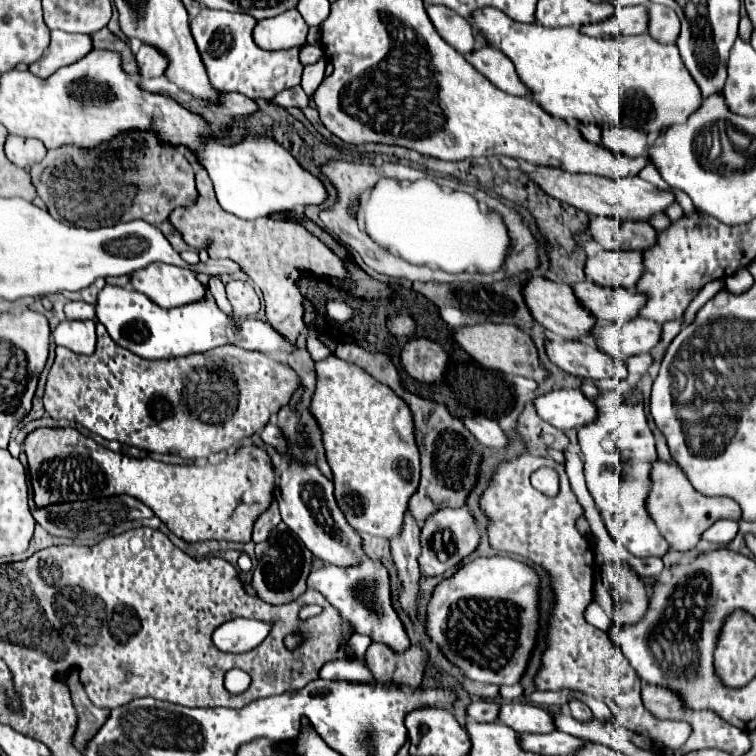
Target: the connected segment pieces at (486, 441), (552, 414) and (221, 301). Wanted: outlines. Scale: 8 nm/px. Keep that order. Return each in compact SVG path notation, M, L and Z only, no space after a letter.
M474 416L474 418L462 418L462 422L478 438L478 442L482 442L484 446L506 448L510 444L510 438L498 426L496 420L490 420L490 418L484 418L484 416Z
M554 390L534 400L536 412L560 430L572 430L594 422L598 408L582 390Z
M210 276L210 284L208 284L208 288L210 288L212 296L216 298L218 306L220 306L228 316L232 316L232 312L230 312L230 304L226 302L226 292L224 292L224 284L222 284L222 280L220 280L218 276Z

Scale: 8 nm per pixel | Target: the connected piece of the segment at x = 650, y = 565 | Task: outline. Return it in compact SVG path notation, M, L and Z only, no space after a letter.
M658 557L654 558L646 558L646 560L642 560L644 564L646 564L646 574L648 576L640 576L644 578L649 578L649 577L656 577L662 572L662 568L665 568L664 564L662 564L662 559Z

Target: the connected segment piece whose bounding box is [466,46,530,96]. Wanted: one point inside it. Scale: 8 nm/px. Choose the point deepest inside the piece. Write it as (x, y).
(494, 65)

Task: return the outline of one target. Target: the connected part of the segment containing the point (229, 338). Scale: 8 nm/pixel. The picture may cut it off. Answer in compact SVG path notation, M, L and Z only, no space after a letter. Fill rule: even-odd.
M106 284L96 302L96 320L106 326L110 338L148 360L160 360L160 358L176 358L186 356L192 352L208 352L222 344L236 344L246 350L260 350L268 352L272 358L286 362L286 356L294 352L296 348L306 348L306 336L316 336L316 330L312 326L304 326L296 342L288 342L278 334L268 322L256 320L256 318L244 318L234 320L228 318L216 304L210 294L206 294L206 300L198 300L194 304L186 304L182 308L160 308L154 304L148 296L122 286L110 286Z

